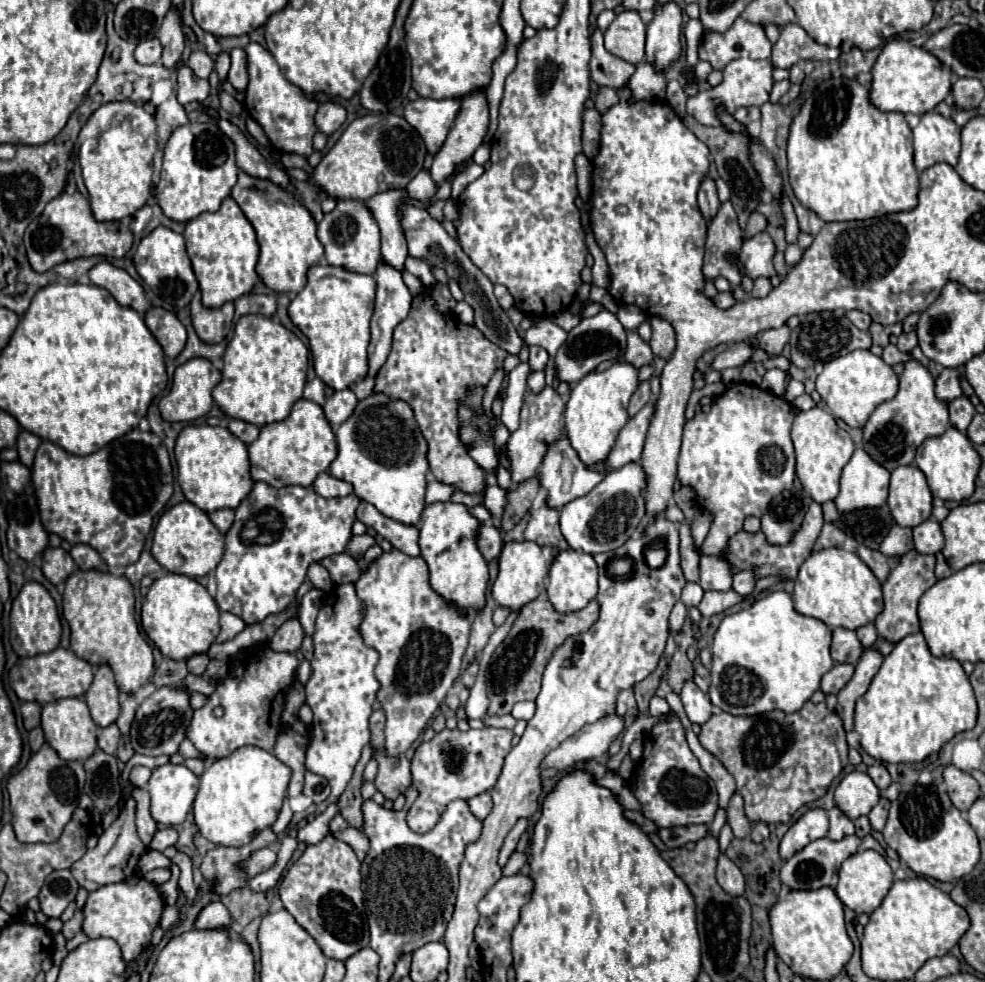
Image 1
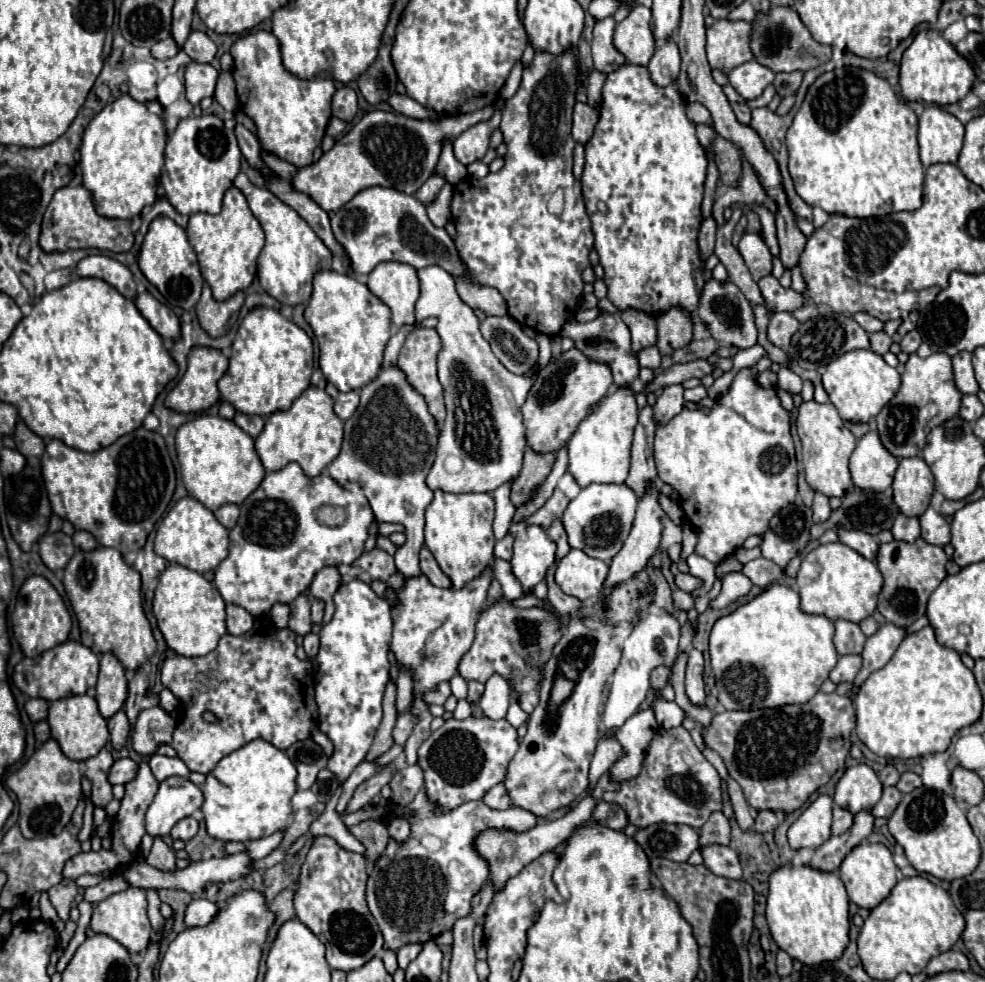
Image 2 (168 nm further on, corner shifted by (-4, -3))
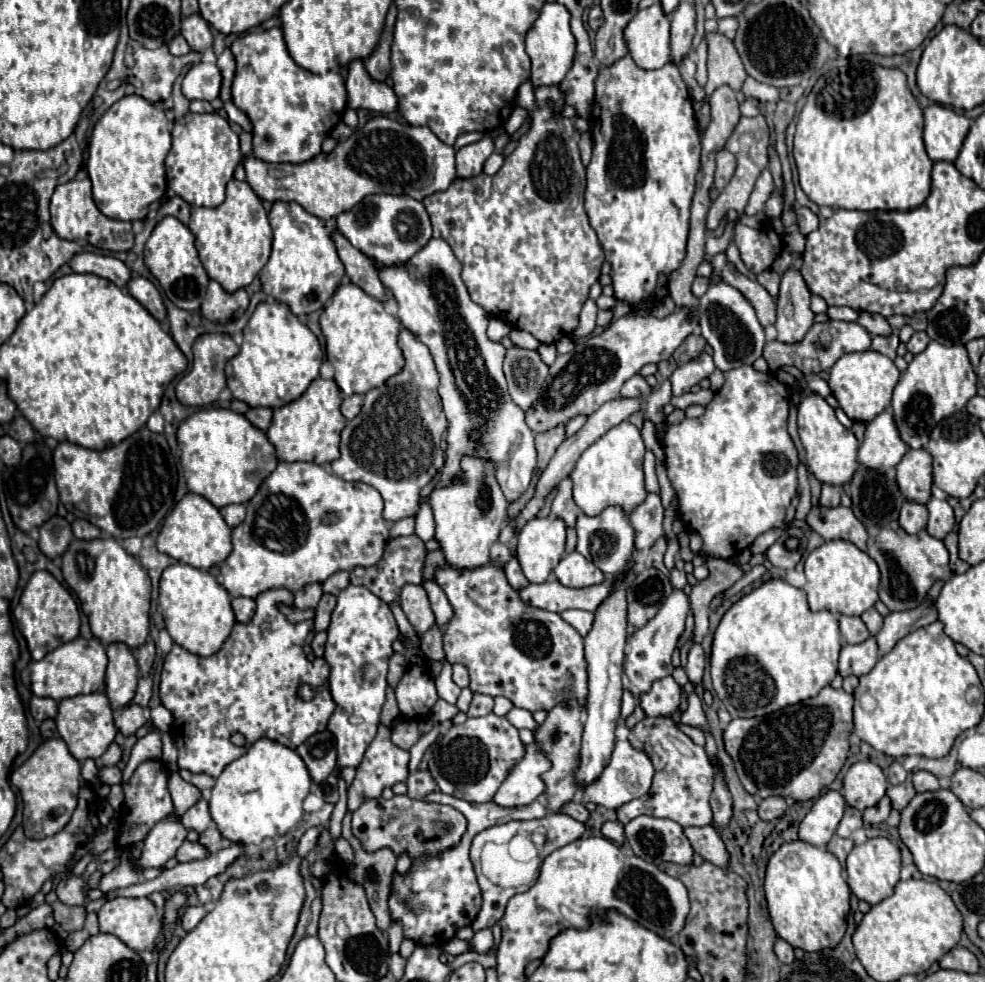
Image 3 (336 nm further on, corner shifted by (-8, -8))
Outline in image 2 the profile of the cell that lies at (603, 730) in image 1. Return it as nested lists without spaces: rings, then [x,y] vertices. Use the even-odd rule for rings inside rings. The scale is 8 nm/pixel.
[[[652,611],[644,615],[632,629],[630,637],[624,643],[622,659],[612,675],[608,701],[602,713],[604,733],[610,727],[620,727],[628,717],[632,717],[638,711],[638,705],[646,699],[646,693],[650,689],[650,673],[652,669],[666,665],[670,667],[678,655],[678,639],[680,639],[680,623],[674,615],[666,611]]]

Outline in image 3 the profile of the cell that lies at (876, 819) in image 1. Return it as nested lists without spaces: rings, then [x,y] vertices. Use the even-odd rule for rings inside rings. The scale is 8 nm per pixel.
[[[908,778],[904,784],[890,786],[890,788],[886,790],[886,796],[890,798],[890,802],[892,802],[892,808],[894,808],[894,810],[904,810],[904,808],[906,808],[906,804],[912,800],[912,796],[914,796],[914,794],[916,794],[916,792],[914,792],[914,788],[912,788],[910,778]]]

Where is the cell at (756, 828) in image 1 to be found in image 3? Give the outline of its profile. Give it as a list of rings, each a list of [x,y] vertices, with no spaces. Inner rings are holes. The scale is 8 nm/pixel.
[[[772,796],[768,800],[760,800],[760,804],[758,804],[758,816],[764,822],[772,822],[772,820],[782,818],[786,810],[788,810],[788,800],[780,798],[780,796]]]

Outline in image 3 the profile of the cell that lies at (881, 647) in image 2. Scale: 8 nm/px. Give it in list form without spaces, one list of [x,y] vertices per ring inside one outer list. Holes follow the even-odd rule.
[[[924,602],[920,608],[912,610],[912,612],[890,612],[884,618],[884,626],[882,630],[874,636],[878,642],[878,650],[880,656],[888,654],[898,640],[902,640],[904,636],[908,636],[910,632],[928,626],[930,622],[936,620],[936,608],[930,606],[928,602]]]

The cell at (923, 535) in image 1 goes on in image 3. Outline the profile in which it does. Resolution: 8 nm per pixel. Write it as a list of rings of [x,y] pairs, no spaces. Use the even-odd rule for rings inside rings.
[[[932,498],[926,508],[930,512],[930,520],[928,520],[928,526],[926,526],[928,534],[938,538],[938,540],[944,540],[946,534],[954,528],[954,512],[952,512],[950,504]]]

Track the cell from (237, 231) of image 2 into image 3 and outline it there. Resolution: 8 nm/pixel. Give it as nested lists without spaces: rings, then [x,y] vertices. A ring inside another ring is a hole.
[[[230,180],[226,200],[218,208],[194,208],[188,228],[196,236],[196,250],[206,274],[230,294],[246,288],[270,258],[272,230],[264,206],[248,182]]]

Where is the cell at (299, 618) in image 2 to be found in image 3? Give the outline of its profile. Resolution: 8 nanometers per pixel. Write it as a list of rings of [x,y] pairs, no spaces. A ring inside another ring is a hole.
[[[310,584],[308,588],[302,588],[300,592],[294,594],[294,606],[296,606],[298,610],[316,608],[320,596],[322,596],[322,586],[320,586],[320,584]]]

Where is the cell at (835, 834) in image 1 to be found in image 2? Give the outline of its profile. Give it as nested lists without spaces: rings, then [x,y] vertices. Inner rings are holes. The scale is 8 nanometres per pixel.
[[[834,805],[834,823],[832,823],[832,835],[846,833],[854,823],[854,815],[848,809],[842,809]]]

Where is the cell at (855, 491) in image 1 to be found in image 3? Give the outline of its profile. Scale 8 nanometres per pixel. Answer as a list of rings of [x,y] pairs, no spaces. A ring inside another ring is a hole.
[[[886,410],[868,422],[866,438],[858,450],[858,464],[864,470],[886,474],[886,470],[898,466],[906,450],[908,446],[900,440],[900,434],[892,424],[892,414]]]

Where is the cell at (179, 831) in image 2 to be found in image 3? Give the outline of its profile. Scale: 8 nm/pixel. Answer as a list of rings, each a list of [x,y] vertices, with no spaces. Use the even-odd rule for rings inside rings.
[[[200,800],[198,804],[194,804],[184,816],[182,816],[182,824],[186,830],[196,830],[198,834],[202,834],[208,826],[210,826],[212,818],[208,812],[208,802]]]

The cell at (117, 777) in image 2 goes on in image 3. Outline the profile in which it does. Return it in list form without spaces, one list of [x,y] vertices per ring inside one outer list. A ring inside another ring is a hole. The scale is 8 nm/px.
[[[112,766],[112,768],[102,768],[102,770],[98,772],[98,776],[100,776],[100,782],[102,782],[102,784],[108,784],[108,786],[112,786],[112,784],[122,784],[122,770],[116,768],[116,766]]]

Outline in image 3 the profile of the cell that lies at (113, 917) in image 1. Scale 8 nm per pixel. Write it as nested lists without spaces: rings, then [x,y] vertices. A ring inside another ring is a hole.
[[[114,898],[98,912],[100,932],[114,934],[134,952],[152,950],[162,924],[148,898]]]

